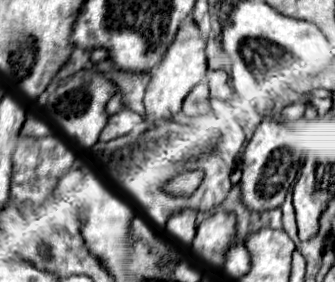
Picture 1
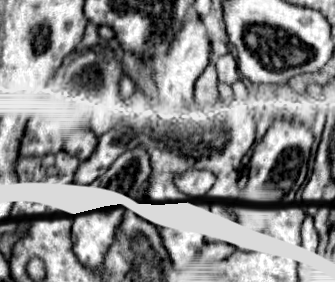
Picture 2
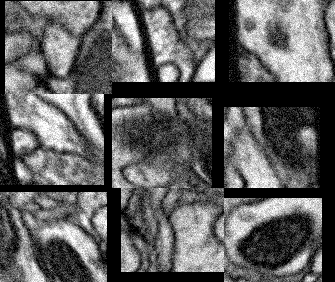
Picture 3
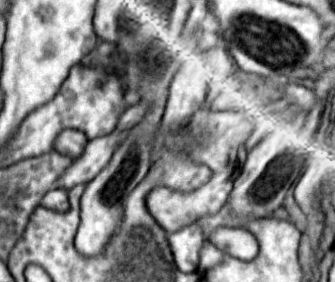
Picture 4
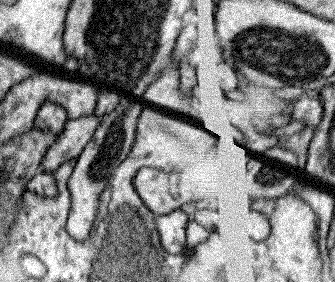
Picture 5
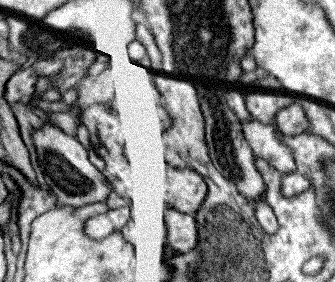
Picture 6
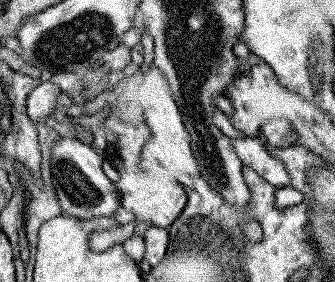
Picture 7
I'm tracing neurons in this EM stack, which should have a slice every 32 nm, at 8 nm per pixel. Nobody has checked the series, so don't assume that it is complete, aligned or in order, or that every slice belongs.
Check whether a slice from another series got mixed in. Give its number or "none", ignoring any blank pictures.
none

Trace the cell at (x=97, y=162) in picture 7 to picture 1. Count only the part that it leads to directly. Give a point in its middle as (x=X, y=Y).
(x=270, y=164)

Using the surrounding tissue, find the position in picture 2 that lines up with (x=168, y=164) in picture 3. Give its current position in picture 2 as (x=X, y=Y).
(x=174, y=166)

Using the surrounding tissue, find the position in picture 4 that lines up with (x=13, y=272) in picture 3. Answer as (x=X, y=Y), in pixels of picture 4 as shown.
(x=332, y=178)

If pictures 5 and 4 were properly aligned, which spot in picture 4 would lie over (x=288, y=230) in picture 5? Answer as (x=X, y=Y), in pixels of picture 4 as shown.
(x=275, y=247)

